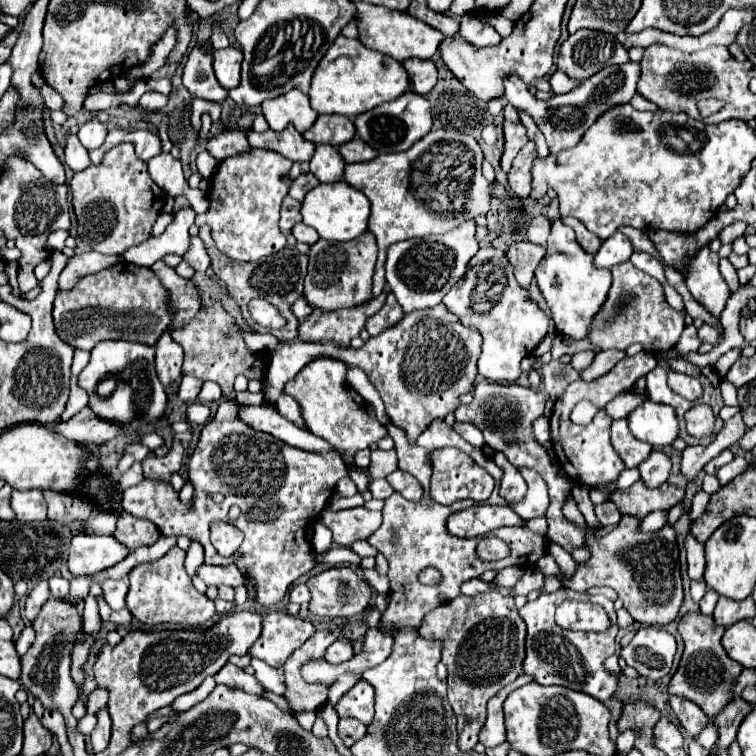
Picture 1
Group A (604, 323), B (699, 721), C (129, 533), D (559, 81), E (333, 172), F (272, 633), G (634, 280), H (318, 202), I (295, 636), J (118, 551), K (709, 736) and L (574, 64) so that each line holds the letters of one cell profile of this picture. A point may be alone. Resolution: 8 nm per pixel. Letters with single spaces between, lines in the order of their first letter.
A G
B
C
D
E
F I
H
J
K
L

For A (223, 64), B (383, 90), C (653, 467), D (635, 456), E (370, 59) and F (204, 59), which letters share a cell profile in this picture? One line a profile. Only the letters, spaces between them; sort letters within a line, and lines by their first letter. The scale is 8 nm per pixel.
A
B E
C
D
F

